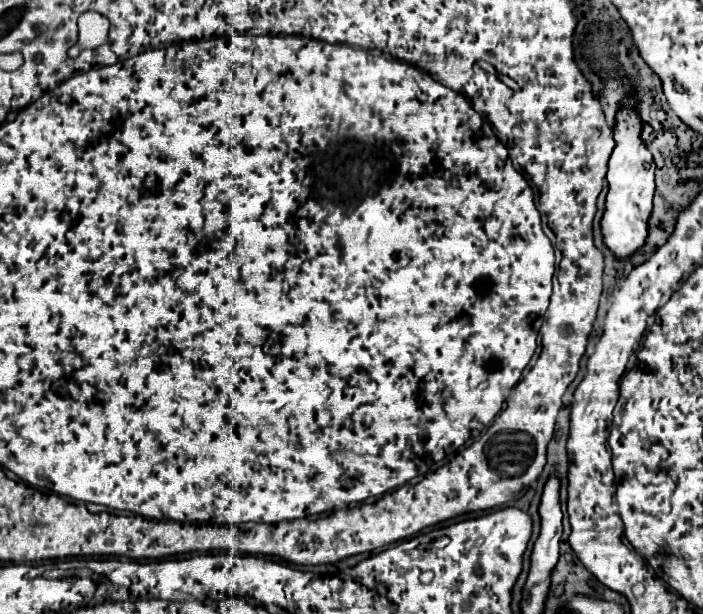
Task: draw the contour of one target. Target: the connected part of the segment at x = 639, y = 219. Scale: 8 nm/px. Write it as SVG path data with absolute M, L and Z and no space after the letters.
M624 100L620 106L620 114L616 116L614 140L616 148L610 156L608 164L608 196L606 210L600 222L602 238L606 248L620 260L632 256L638 248L644 246L648 236L648 218L652 214L652 196L654 196L654 160L644 142L640 140L640 118L636 114L636 102Z

